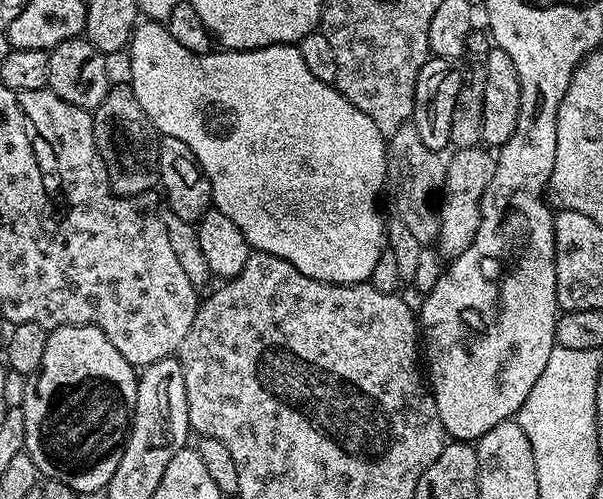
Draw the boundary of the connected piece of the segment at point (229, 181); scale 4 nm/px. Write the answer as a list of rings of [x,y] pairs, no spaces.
[[[145,21],[133,30],[127,52],[132,77],[130,85],[134,96],[138,96],[138,104],[142,104],[142,112],[146,112],[152,127],[163,137],[182,140],[182,144],[186,144],[186,148],[194,152],[198,164],[210,180],[213,207],[220,210],[222,216],[230,216],[230,220],[238,224],[242,236],[246,236],[249,247],[253,251],[261,250],[267,254],[285,258],[287,262],[294,264],[294,268],[298,268],[298,272],[302,272],[302,276],[310,276],[314,280],[333,282],[343,286],[369,281],[379,254],[386,248],[386,222],[384,218],[380,219],[380,214],[376,211],[376,201],[382,198],[382,191],[386,186],[386,160],[388,159],[386,135],[378,132],[374,120],[370,120],[366,112],[354,108],[354,104],[350,104],[350,100],[346,100],[346,96],[342,96],[333,83],[318,80],[318,76],[311,74],[310,68],[306,68],[302,60],[299,45],[267,46],[261,50],[221,49],[219,52],[210,54],[195,54],[182,48],[182,44],[178,44],[178,40],[170,36],[167,25]]]

